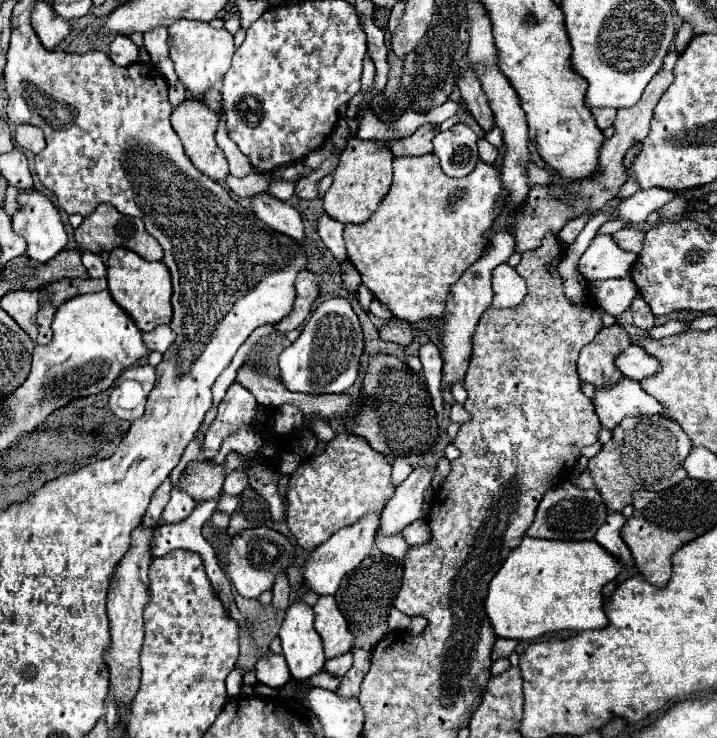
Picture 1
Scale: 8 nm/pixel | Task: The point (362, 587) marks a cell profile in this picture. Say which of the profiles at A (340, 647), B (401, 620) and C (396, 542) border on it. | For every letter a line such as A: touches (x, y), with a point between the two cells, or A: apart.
A: touches (345, 620)
B: touches (387, 618)
C: touches (390, 555)

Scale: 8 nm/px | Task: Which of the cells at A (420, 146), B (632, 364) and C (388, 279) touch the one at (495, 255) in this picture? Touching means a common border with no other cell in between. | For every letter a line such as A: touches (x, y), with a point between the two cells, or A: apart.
A: apart
B: apart
C: touches (461, 276)

